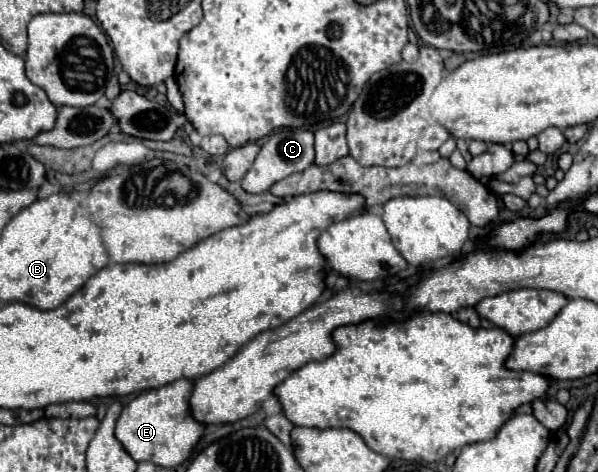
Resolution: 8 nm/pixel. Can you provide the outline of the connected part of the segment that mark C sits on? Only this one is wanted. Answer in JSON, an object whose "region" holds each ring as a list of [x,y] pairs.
{"region":[[[280,129],[266,139],[256,161],[252,163],[248,173],[240,179],[240,185],[248,193],[262,193],[262,191],[268,191],[272,183],[292,173],[304,171],[312,163],[314,163],[314,133],[308,129]]]}

